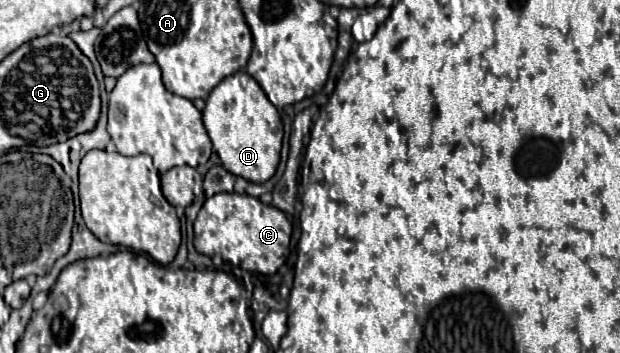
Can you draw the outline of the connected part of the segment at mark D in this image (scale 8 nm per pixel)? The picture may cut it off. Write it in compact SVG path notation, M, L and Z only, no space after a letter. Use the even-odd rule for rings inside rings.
M239 71L225 77L207 97L203 123L213 141L213 151L229 173L251 183L265 183L275 175L283 141L283 123L279 111L265 99L265 93L251 75Z

